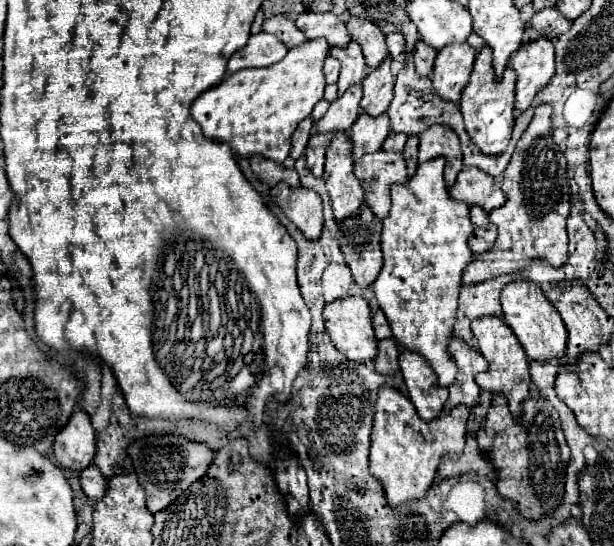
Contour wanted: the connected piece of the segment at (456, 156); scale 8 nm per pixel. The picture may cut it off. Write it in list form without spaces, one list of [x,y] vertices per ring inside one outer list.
[[[430,126],[420,134],[420,150],[418,150],[418,164],[428,162],[430,158],[442,156],[446,160],[444,166],[444,182],[450,188],[462,170],[462,150],[458,136],[446,126]]]

